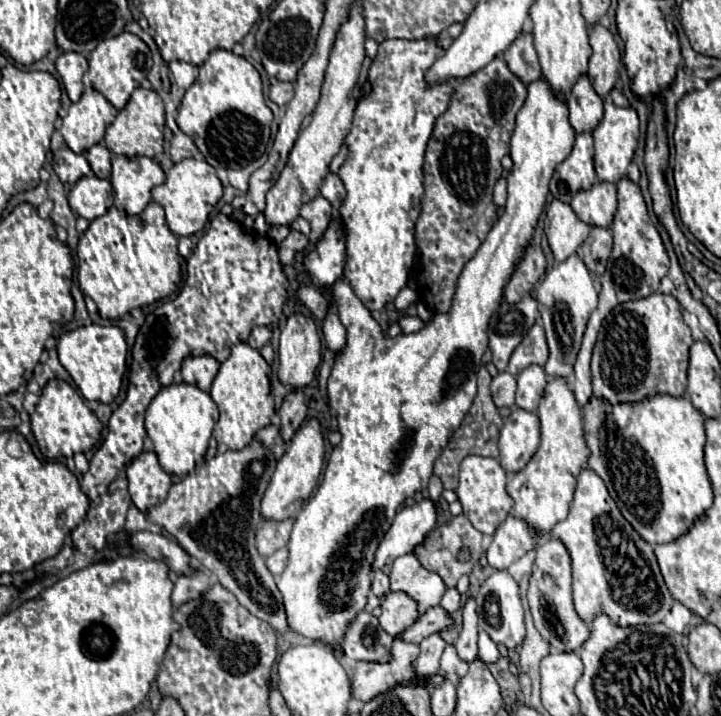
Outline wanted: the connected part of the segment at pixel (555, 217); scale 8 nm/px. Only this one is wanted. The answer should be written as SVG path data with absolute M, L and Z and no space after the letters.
M553 199L549 203L545 217L545 235L557 261L563 261L567 255L577 253L589 231L591 227L577 217L569 203L563 203L559 199Z

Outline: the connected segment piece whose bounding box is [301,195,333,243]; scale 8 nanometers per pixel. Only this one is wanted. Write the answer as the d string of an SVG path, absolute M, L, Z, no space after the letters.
M317 195L313 201L301 207L301 217L311 223L311 235L309 235L311 243L317 243L319 235L327 229L327 223L331 219L331 209L333 209L331 203L323 195Z

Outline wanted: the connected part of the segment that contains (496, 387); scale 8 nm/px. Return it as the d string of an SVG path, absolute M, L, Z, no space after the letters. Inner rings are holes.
M499 373L493 383L491 383L491 395L493 395L493 403L497 407L513 407L515 405L515 375L511 373Z

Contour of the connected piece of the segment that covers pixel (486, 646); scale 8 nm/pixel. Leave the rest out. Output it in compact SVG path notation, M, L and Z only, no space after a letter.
M479 631L479 659L485 663L493 663L497 661L497 657L499 657L499 651L493 639L485 631Z

